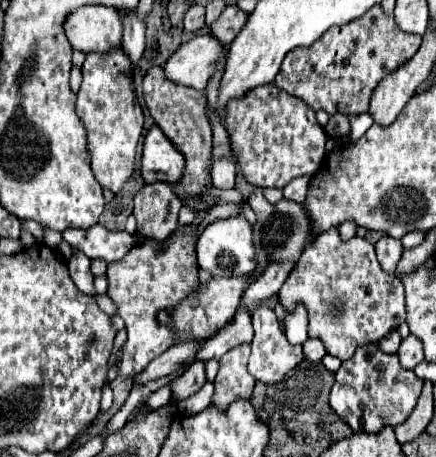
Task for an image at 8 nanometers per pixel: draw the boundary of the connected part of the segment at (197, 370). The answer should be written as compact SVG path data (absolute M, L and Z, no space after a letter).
M194 362L180 378L176 378L176 382L172 382L172 394L170 398L178 398L184 400L188 396L192 396L194 392L198 392L202 386L206 384L206 376L204 376L204 362Z

